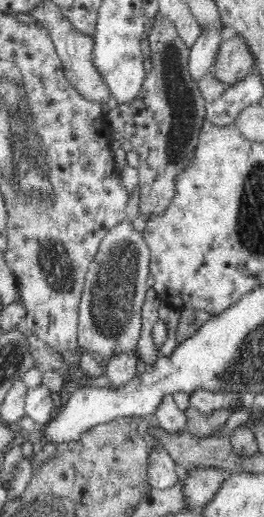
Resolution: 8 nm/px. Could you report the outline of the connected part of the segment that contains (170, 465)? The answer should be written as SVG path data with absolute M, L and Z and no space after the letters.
M158 442L149 457L148 477L151 488L158 490L173 487L179 479L175 472L175 460Z

